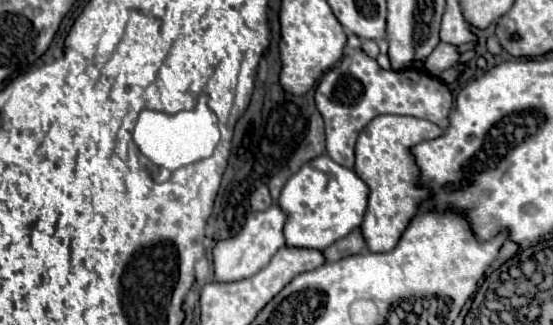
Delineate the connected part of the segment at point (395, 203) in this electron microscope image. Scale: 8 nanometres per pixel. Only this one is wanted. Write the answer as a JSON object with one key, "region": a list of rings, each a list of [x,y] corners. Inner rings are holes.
{"region":[[[394,114],[376,116],[360,132],[354,148],[354,156],[356,156],[354,172],[370,188],[368,208],[360,224],[360,230],[364,232],[364,242],[370,252],[390,252],[398,244],[412,216],[416,214],[418,204],[424,198],[428,198],[428,190],[416,186],[418,168],[410,154],[410,146],[438,138],[440,134],[442,130],[430,120],[422,120],[414,116],[394,116]]]}

